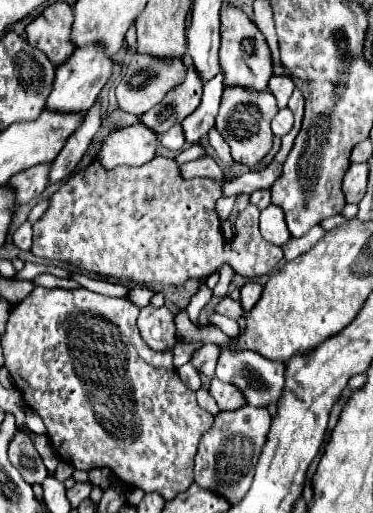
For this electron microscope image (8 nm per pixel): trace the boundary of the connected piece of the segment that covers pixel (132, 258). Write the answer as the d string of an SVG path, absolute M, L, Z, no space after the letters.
M155 157L153 161L149 161L147 165L143 167L117 167L117 169L105 169L99 161L93 161L89 163L89 167L73 173L73 177L69 177L67 181L63 181L63 185L49 197L49 207L47 211L43 213L43 217L33 225L33 247L31 251L37 255L37 257L43 257L43 259L57 259L57 261L65 261L69 265L73 265L75 269L83 269L91 275L99 275L99 277L105 277L107 281L127 281L131 279L133 283L139 283L139 285L153 285L153 283L163 283L163 285L183 285L187 283L189 279L203 279L211 273L215 273L223 263L229 261L231 267L235 267L237 275L243 275L243 277L261 277L261 275L267 275L271 273L279 259L281 259L281 249L273 243L267 243L261 233L259 233L259 209L249 205L247 211L241 211L239 213L239 223L237 223L237 233L235 233L235 239L231 243L227 243L225 247L225 239L221 235L221 223L219 223L219 217L215 213L215 201L221 197L221 185L213 179L183 179L181 171L179 171L179 163L175 159L167 159L167 157Z

